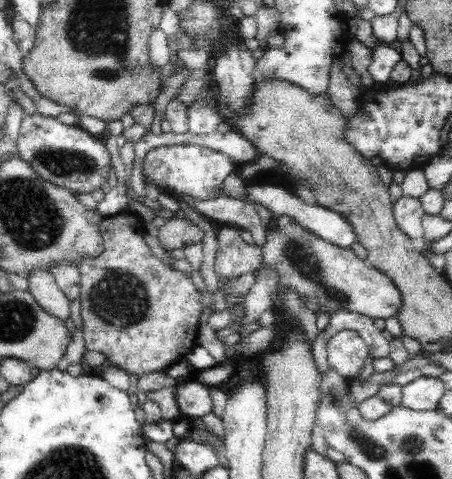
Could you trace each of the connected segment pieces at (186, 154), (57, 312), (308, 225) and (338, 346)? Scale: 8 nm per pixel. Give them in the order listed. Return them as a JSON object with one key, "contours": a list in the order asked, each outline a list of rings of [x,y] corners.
{"contours":[[[[188,144],[152,148],[144,158],[141,173],[145,188],[155,185],[160,192],[169,196],[187,194],[194,200],[210,200],[223,190],[224,181],[237,168],[238,165],[222,152],[215,152],[210,148],[196,146],[196,144]]],[[[34,269],[28,277],[29,293],[48,314],[70,324],[70,301],[59,289],[53,273]]],[[[258,184],[248,186],[247,189],[249,196],[254,198],[256,202],[262,202],[274,216],[278,218],[290,218],[292,221],[298,223],[302,229],[310,230],[310,233],[314,233],[314,235],[326,242],[335,244],[343,249],[350,249],[352,244],[357,242],[356,231],[353,230],[348,220],[332,210],[326,210],[326,207],[322,208],[318,204],[308,205],[300,199],[298,194],[291,194],[278,185]]],[[[341,330],[328,341],[327,362],[348,380],[357,378],[368,357],[369,348],[355,330]]]]}

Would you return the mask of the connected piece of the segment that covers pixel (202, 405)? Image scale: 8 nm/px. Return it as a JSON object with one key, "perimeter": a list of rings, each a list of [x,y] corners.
{"perimeter":[[[190,378],[179,383],[176,398],[181,415],[187,416],[194,424],[200,417],[212,413],[210,387],[195,379]]]}

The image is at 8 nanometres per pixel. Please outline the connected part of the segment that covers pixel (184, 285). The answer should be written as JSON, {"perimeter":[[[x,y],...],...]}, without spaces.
{"perimeter":[[[123,212],[108,217],[100,224],[100,233],[104,241],[102,254],[94,258],[81,259],[79,302],[83,322],[85,348],[92,352],[102,352],[111,367],[125,370],[129,375],[140,378],[151,372],[166,372],[170,366],[182,362],[198,343],[198,318],[204,308],[214,306],[216,312],[226,308],[226,299],[222,292],[214,296],[210,292],[198,294],[194,284],[180,272],[170,270],[156,256],[150,253],[146,241],[142,238],[142,222],[138,216]]]}

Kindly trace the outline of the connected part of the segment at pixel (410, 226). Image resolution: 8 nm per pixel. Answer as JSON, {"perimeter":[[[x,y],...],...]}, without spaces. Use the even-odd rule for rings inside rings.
{"perimeter":[[[402,194],[393,203],[393,216],[398,227],[415,243],[424,236],[421,226],[424,214],[419,198]]]}

